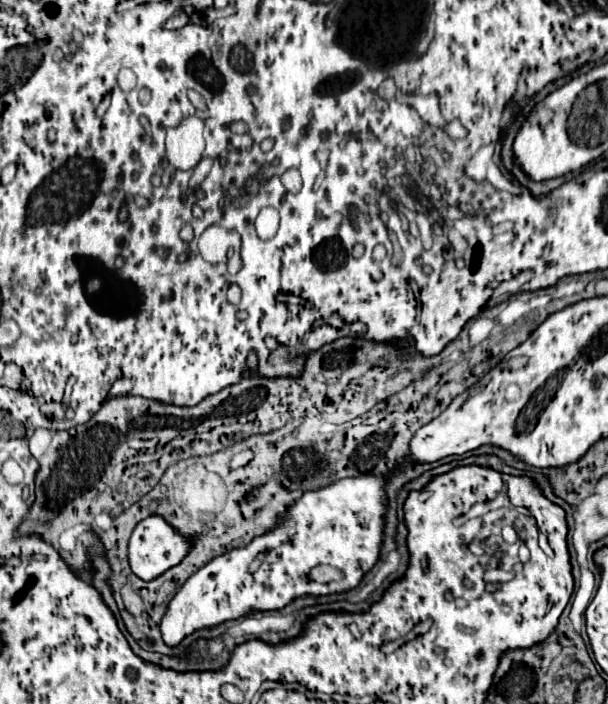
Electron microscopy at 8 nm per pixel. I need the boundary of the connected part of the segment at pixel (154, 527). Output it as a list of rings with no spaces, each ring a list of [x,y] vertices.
[[[148,517],[144,521],[140,521],[130,537],[130,545],[128,545],[128,557],[130,557],[130,567],[132,571],[144,579],[150,581],[156,575],[164,573],[168,567],[180,563],[180,559],[188,553],[188,539],[184,539],[174,527],[170,527],[162,517]]]

